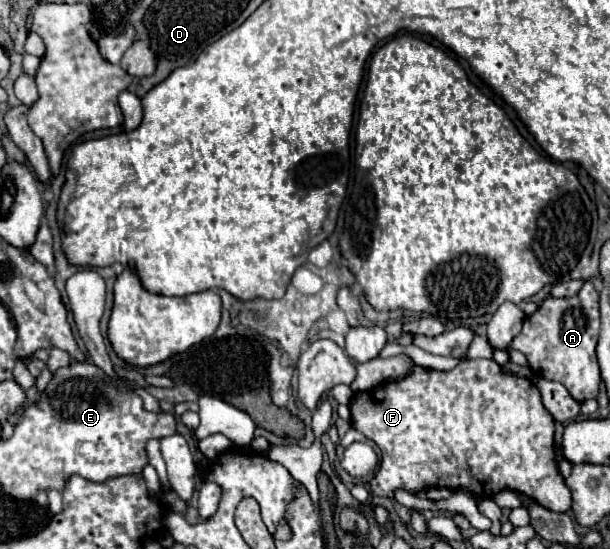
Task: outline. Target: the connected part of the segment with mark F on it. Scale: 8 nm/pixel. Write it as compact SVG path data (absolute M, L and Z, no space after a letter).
M461 360L449 372L439 372L439 370L431 370L431 368L423 368L423 366L411 366L407 376L403 376L401 380L389 380L389 384L383 382L371 390L355 392L351 402L349 402L349 410L351 410L351 418L349 418L351 426L355 430L359 430L363 436L367 436L369 440L373 440L383 454L379 472L369 482L373 496L385 496L385 498L393 500L395 490L399 490L399 488L407 490L411 494L417 494L425 488L449 488L449 490L465 490L477 500L487 500L487 498L493 498L495 494L499 494L501 490L507 488L507 490L513 490L513 492L519 492L519 494L533 498L537 504L541 504L553 512L569 512L571 510L571 492L569 492L569 488L567 488L567 484L565 484L565 480L557 468L557 462L555 462L555 450L553 450L553 444L555 444L555 440L553 440L555 426L553 424L555 422L553 422L553 416L545 410L545 406L541 402L541 394L529 378L521 378L521 376L505 372L495 360Z

